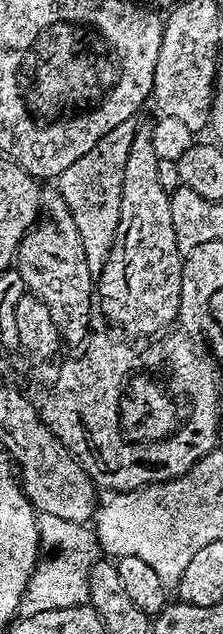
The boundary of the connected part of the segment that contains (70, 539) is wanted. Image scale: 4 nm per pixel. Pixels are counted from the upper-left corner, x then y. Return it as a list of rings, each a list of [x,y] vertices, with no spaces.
[[[41,515],[38,527],[39,541],[45,551],[48,549],[48,558],[39,559],[34,571],[30,573],[23,600],[19,605],[21,617],[89,603],[91,567],[101,553],[97,535],[86,524]]]

